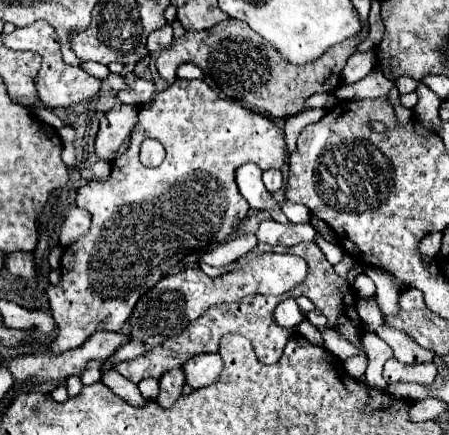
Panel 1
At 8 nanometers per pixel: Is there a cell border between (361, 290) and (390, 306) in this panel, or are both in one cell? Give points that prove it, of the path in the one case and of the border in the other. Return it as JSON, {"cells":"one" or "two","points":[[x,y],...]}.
{"cells":"two","points":[[362,273],[368,275],[368,277],[370,277],[370,279],[372,279],[372,281],[374,282],[374,285],[376,286],[375,296]]}

